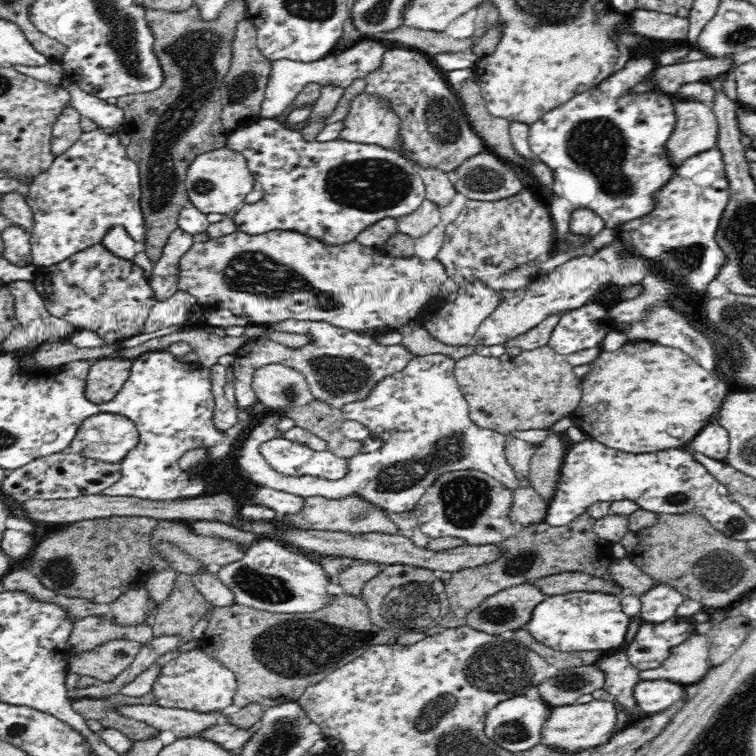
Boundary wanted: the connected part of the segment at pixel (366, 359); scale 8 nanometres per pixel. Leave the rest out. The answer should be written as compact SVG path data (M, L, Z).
M286 319L266 325L270 330L278 330L278 332L307 334L310 336L310 343L294 349L270 339L257 337L250 339L233 352L236 358L231 366L235 376L235 410L240 423L247 424L250 420L254 420L257 410L261 409L250 384L252 384L252 376L262 366L282 364L302 373L314 399L341 409L348 402L364 400L372 392L376 382L380 382L386 376L400 373L415 358L413 352L410 352L402 343L384 346L374 337L360 335L358 331L338 328L324 321Z

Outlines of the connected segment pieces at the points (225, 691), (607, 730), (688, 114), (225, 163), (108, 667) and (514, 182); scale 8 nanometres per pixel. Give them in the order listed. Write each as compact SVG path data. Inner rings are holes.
M196 646L180 653L161 667L160 676L153 684L153 696L163 708L196 710L200 713L221 712L233 704L236 694L236 675L222 666L214 657Z
M593 699L588 704L568 704L552 707L548 720L542 728L541 744L560 749L562 753L578 753L602 746L612 736L618 710L614 701Z
M677 98L674 113L676 126L664 146L674 165L716 147L717 118L710 104L694 98Z
M226 146L196 156L187 168L185 185L192 206L204 214L216 212L224 215L240 209L246 194L257 187L254 175L248 169L246 157Z
M125 638L104 642L88 652L80 652L70 657L67 662L69 672L80 676L92 676L100 682L114 680L134 662L141 645Z
M480 152L464 160L464 164L454 172L458 175L454 189L469 199L502 200L514 196L524 187L518 174L490 153Z

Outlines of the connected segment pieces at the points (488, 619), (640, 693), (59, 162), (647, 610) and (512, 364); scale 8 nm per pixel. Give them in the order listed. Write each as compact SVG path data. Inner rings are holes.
M530 581L511 586L483 600L467 614L465 624L490 635L518 630L526 626L534 607L547 597Z
M641 680L633 688L633 695L643 715L651 715L666 711L677 704L688 690L680 683L669 680Z
M98 127L96 130L83 132L80 135L80 138L78 138L78 140L70 146L66 152L63 152L53 160L53 163L48 170L42 171L42 174L35 176L33 182L29 184L29 192L25 194L25 197L28 206L33 212L34 226L32 226L32 229L28 230L28 234L30 234L31 237L31 256L35 267L53 266L54 264L59 264L60 262L67 260L70 256L76 254L76 252L80 252L85 250L85 248L101 242L104 236L110 232L110 229L116 228L116 226L122 226L125 228L140 249L146 244L146 225L144 225L143 212L141 204L139 203L141 199L141 178L139 167L135 161L127 155L126 147L120 143L118 135L114 129Z
M656 581L646 594L640 596L642 604L639 616L646 622L670 620L684 600L682 596L671 584Z
M548 345L522 351L510 360L474 353L455 362L454 376L460 383L473 422L505 435L517 430L548 429L569 413L572 414L582 398L581 378L574 374L573 367L567 362L567 355L557 353Z

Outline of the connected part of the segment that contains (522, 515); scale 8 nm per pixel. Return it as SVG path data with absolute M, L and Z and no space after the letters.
M518 487L513 491L512 520L518 525L528 526L545 522L549 504L532 487Z

